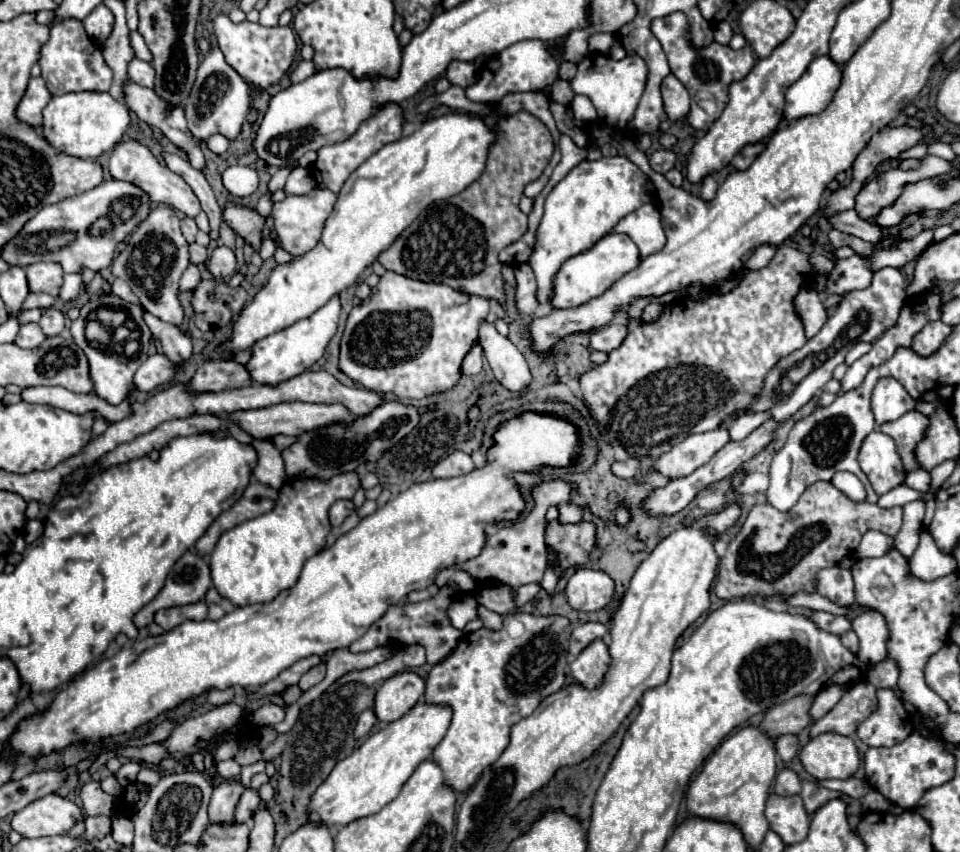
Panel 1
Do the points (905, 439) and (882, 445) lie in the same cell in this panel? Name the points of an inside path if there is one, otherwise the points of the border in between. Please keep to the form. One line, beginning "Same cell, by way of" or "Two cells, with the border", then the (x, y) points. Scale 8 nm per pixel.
Two cells, with the border (878, 428), (884, 434), (894, 439), (898, 454), (902, 458), (903, 467), (907, 473)

